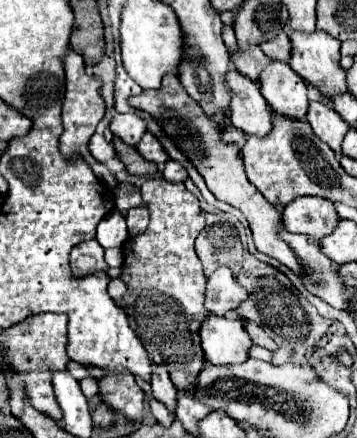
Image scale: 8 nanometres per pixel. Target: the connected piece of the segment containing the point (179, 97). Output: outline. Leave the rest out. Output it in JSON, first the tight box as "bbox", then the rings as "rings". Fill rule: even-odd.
{"bbox":[128,74,304,276],"rings":[[[166,74],[162,78],[162,86],[158,90],[144,90],[138,96],[130,96],[128,104],[138,108],[138,110],[144,110],[154,120],[158,120],[164,134],[168,138],[172,138],[172,142],[176,142],[176,148],[182,150],[182,154],[186,154],[186,158],[200,172],[200,176],[204,178],[208,190],[218,200],[238,208],[246,216],[246,220],[250,224],[250,230],[254,234],[254,244],[256,244],[258,252],[280,260],[294,274],[304,276],[304,266],[300,266],[300,258],[296,258],[296,252],[280,238],[280,232],[278,232],[280,222],[282,222],[280,208],[276,204],[268,202],[260,194],[260,190],[256,190],[256,186],[246,178],[244,160],[240,158],[238,146],[232,146],[232,144],[222,140],[224,114],[220,114],[220,112],[216,112],[212,116],[204,114],[200,104],[186,94],[184,86],[180,84],[178,76],[174,76],[174,74]]]}

